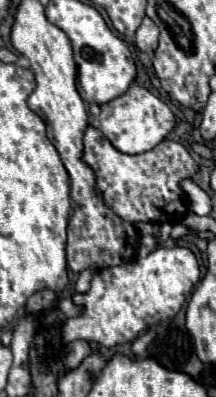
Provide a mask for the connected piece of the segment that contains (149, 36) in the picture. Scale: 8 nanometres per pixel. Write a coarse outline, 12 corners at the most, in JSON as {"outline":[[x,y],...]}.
{"outline":[[149,17],[137,29],[135,43],[141,51],[153,53],[159,29]]}

